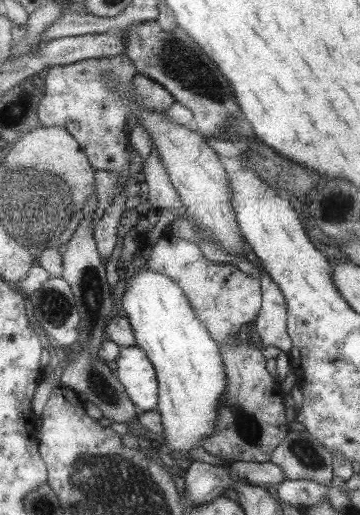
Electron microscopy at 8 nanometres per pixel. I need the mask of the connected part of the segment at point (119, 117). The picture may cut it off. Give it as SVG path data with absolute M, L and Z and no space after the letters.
M126 54L115 55L110 58L88 59L58 66L48 66L44 76L44 98L40 100L36 110L39 126L62 127L68 134L75 138L75 141L82 147L84 154L87 154L88 162L96 170L116 172L118 181L114 186L114 196L110 198L110 205L116 198L116 192L123 190L123 185L128 180L129 155L126 153L127 134L124 130L126 118L130 116L133 108L130 105L131 80L137 74L132 60Z

